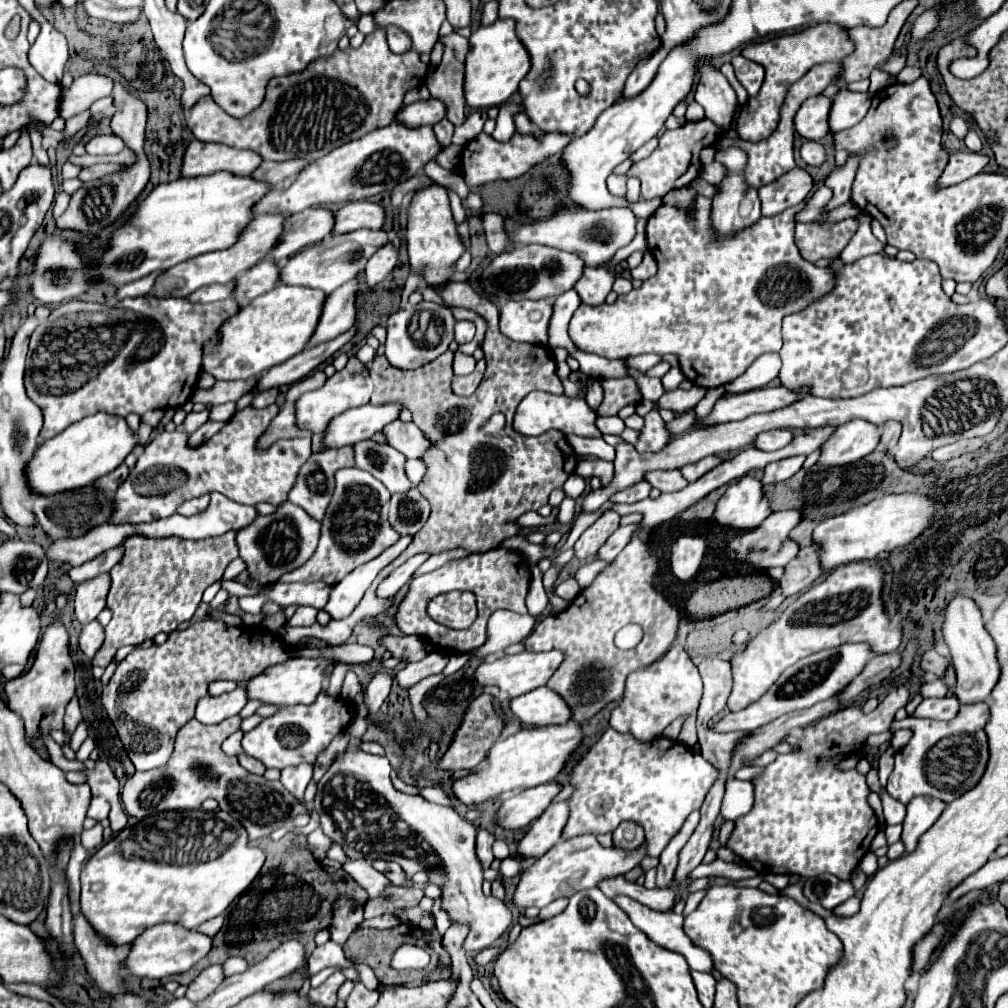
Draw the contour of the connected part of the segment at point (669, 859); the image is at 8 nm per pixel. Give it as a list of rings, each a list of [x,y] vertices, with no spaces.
[[[695,810],[695,812],[691,812],[687,816],[687,820],[683,822],[681,830],[671,838],[667,848],[661,852],[659,866],[657,866],[657,886],[659,888],[667,888],[671,884],[675,868],[677,868],[677,862],[679,862],[679,852],[687,844],[687,840],[691,838],[691,834],[697,828],[697,824],[699,824],[699,812]]]

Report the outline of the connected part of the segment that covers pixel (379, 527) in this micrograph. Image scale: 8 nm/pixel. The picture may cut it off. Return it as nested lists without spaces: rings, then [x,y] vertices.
[[[341,468],[335,472],[335,492],[321,520],[321,538],[315,554],[299,568],[281,576],[281,582],[325,582],[337,584],[353,568],[373,560],[387,546],[391,546],[399,534],[391,530],[387,522],[387,498],[391,492],[375,480],[371,474],[359,468]]]

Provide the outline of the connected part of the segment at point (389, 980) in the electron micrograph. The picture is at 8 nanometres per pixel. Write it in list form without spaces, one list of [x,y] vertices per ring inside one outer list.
[[[401,924],[393,930],[359,930],[345,946],[345,956],[351,962],[365,962],[373,968],[381,984],[393,984],[391,958],[401,946],[401,938],[417,938],[423,944],[423,932],[417,926]]]

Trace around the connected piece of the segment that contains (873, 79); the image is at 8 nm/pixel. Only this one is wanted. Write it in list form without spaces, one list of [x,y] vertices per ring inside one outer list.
[[[875,68],[870,75],[870,86],[868,89],[868,94],[870,96],[875,96],[876,91],[883,90],[888,85],[891,74],[886,72],[881,72],[881,70]]]

